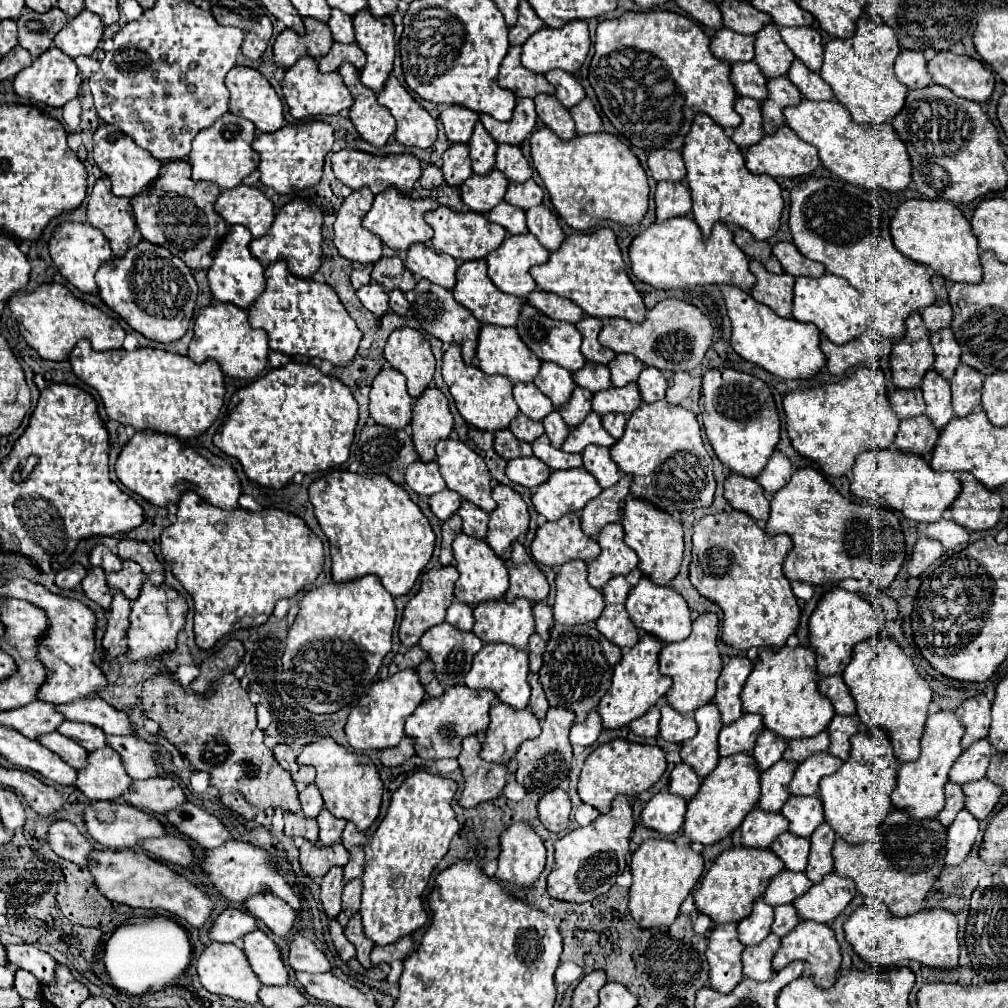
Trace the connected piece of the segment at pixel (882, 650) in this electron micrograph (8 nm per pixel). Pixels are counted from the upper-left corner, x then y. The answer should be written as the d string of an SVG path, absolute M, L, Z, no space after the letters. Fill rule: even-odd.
M889 637L867 639L853 649L853 657L843 671L843 681L857 703L857 715L867 731L887 731L893 755L899 763L919 759L919 741L931 703L929 683L915 671L913 659Z

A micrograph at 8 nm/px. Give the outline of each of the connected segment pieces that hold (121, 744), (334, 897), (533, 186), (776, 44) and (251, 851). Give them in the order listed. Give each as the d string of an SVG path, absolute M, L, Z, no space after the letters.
M107 735L107 745L119 753L131 779L149 779L159 775L159 763L153 759L153 745L133 735Z
M333 867L323 879L321 879L321 903L329 919L335 919L341 911L341 891L343 891L343 869Z
M529 179L525 183L511 183L509 189L507 189L507 195L505 195L505 201L527 211L535 205L541 205L541 199L543 199L543 191L541 187Z
M773 23L757 33L753 61L759 65L765 79L787 75L791 63L795 61L795 55L791 53L791 49L785 47L785 43L779 37L779 29Z
M229 839L229 841L225 841L225 845L219 845L217 849L207 849L205 857L199 861L199 867L205 875L209 875L209 881L211 881L211 885L215 885L219 895L223 895L229 901L241 903L247 897L269 889L275 895L279 895L283 901L287 901L289 905L299 905L299 899L295 897L293 889L287 885L285 877L275 871L277 863L271 861L269 853L259 847L253 847L249 843Z

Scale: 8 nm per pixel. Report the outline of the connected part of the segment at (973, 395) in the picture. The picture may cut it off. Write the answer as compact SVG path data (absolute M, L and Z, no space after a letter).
M959 365L955 377L951 379L953 391L953 411L955 417L967 417L981 405L981 385L983 375L967 365Z

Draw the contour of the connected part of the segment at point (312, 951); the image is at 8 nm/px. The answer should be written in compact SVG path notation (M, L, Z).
M295 935L289 943L289 967L293 971L307 971L307 973L325 973L331 971L331 965L321 949L317 949L307 937Z

